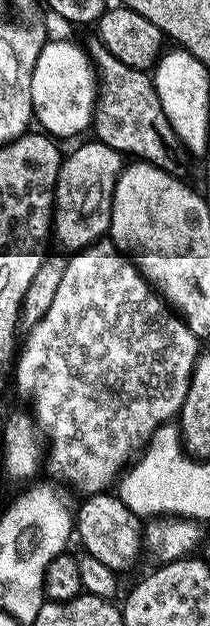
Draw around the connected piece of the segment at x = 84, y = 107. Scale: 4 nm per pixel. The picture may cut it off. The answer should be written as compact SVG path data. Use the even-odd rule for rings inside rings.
M50 42L43 45L32 72L32 108L45 133L55 139L74 138L91 129L94 121L94 99L98 96L98 83L94 64L85 49L74 42Z

